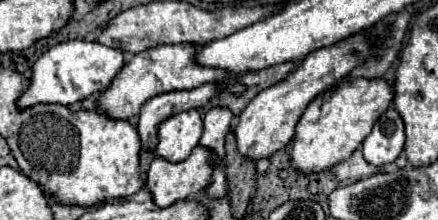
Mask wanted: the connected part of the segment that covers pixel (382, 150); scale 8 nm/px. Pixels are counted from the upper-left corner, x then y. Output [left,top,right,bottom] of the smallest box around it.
[363,106,405,166]

